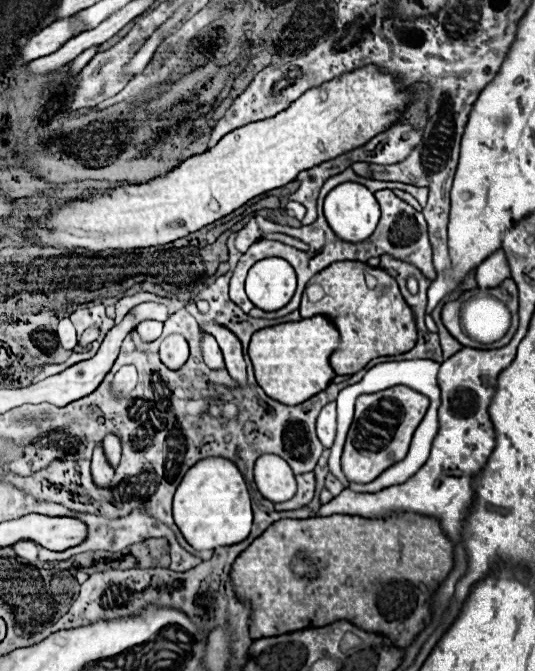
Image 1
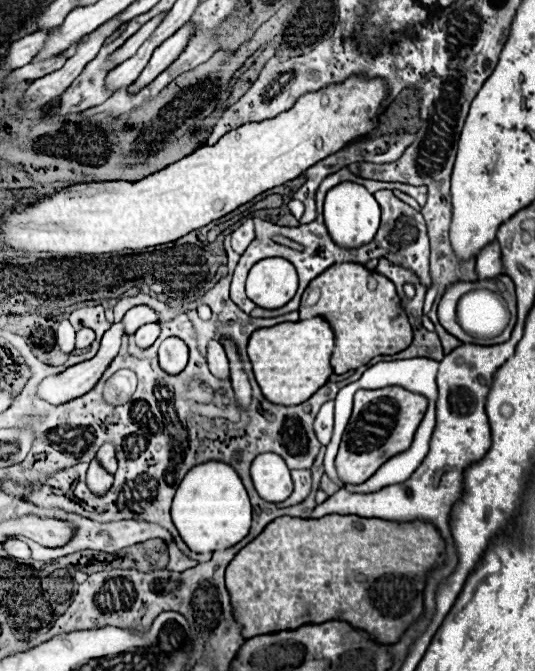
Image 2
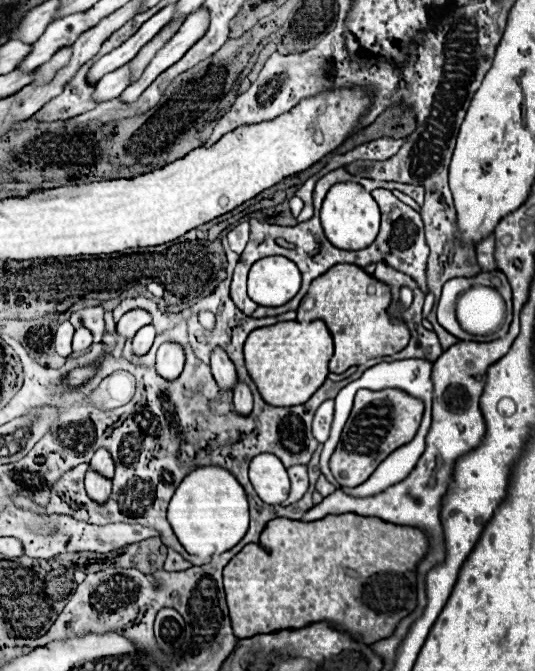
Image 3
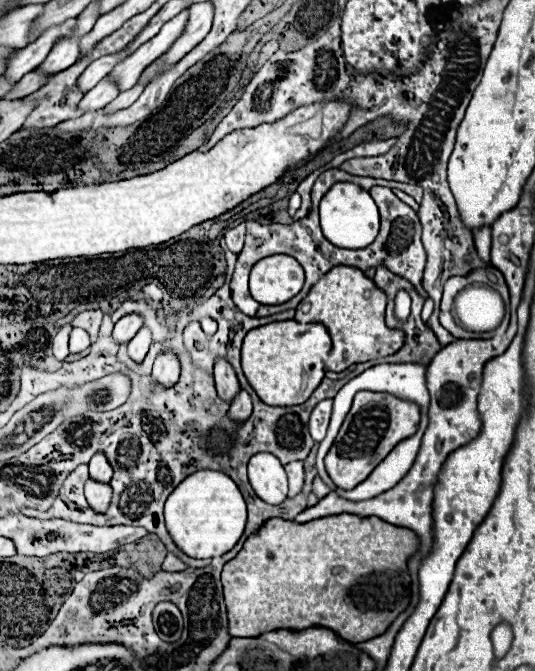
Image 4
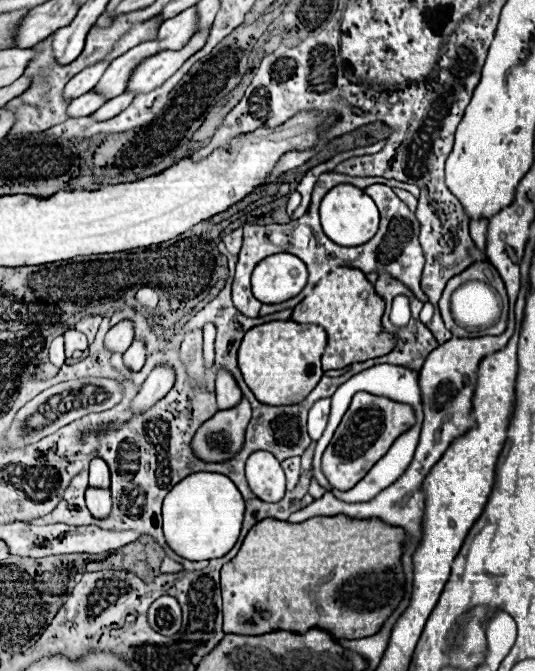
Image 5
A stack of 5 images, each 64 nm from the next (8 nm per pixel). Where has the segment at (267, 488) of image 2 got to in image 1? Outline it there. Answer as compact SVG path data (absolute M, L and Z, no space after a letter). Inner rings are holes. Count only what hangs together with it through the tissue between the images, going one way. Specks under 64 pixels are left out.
M264 454L254 466L254 478L260 494L270 502L288 502L296 494L296 480L290 466L274 454Z

